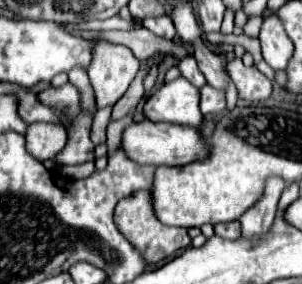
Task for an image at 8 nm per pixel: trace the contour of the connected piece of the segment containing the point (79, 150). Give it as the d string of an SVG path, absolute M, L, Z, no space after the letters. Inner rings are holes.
M81 111L71 121L71 127L67 129L67 145L63 147L61 153L55 155L55 159L53 159L55 163L77 165L77 163L93 161L95 145L89 139L91 123L93 123L93 113L89 113L89 111Z

